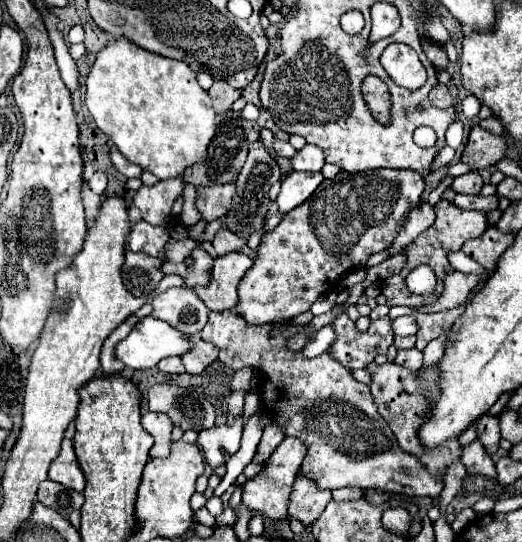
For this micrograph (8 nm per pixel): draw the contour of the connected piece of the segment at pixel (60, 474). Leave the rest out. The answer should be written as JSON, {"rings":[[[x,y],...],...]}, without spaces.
{"rings":[[[70,439],[62,441],[60,455],[50,465],[48,479],[56,481],[56,483],[60,483],[60,485],[64,485],[68,489],[74,489],[74,491],[82,493],[82,489],[84,489],[84,473],[80,471],[80,465],[76,461],[76,453],[74,453],[74,447],[72,447]]]}

